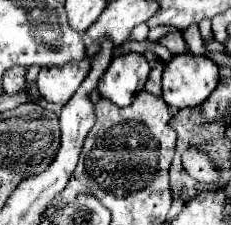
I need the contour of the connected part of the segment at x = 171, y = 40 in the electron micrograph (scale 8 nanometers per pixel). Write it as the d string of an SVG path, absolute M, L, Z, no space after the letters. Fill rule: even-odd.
M179 31L167 33L167 35L161 37L157 43L163 45L163 47L167 47L173 55L179 55L179 53L185 53L185 51L187 51L187 43L183 41L183 35L181 35Z

